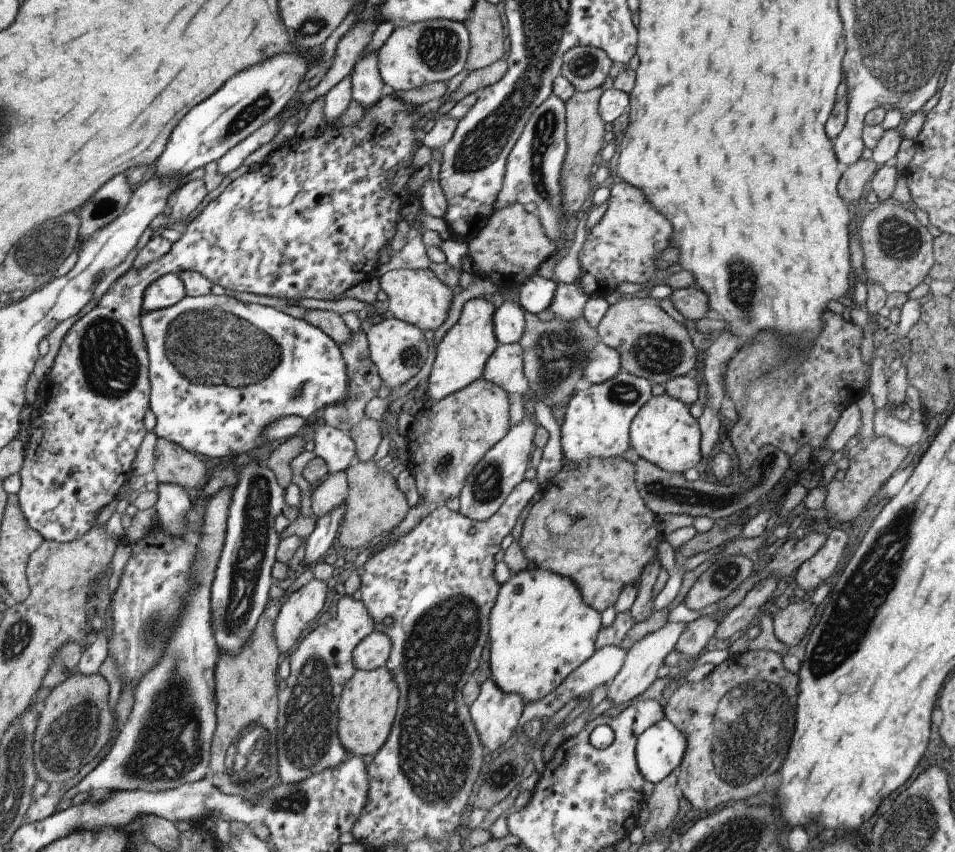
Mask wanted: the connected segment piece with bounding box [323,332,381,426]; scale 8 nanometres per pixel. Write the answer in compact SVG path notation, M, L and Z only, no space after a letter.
M350 332L352 336L347 343L338 345L341 356L346 368L346 377L348 387L346 390L346 400L335 406L325 407L323 410L323 420L327 425L334 426L339 422L347 422L349 424L357 424L363 418L363 408L369 399L373 399L380 387L381 380L377 374L374 364L369 358L368 342L366 335L361 333Z

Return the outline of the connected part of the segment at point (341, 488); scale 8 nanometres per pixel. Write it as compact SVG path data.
M337 473L319 483L310 492L310 508L315 517L327 514L332 508L343 505L348 484L345 473Z

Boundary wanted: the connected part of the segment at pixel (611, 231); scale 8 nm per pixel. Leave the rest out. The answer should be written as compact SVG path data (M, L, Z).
M616 180L610 185L608 201L607 209L600 220L586 232L583 245L577 253L579 276L575 282L589 297L605 297L615 291L621 282L633 282L640 284L642 288L652 285L649 280L652 280L658 271L655 269L655 260L667 248L671 236L671 224L665 222L663 216L659 216L659 212L645 200L639 188L633 188L623 180Z

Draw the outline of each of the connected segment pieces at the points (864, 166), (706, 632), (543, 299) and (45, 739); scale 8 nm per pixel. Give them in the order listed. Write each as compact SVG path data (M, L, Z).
M871 158L867 161L859 159L857 162L847 165L837 183L837 194L846 204L846 208L848 204L857 203L865 182L870 180L874 170L875 164Z
M706 615L686 623L673 648L681 653L679 660L698 656L701 648L709 642L709 638L714 636L717 625L715 619Z
M536 274L528 276L518 287L518 301L523 310L539 314L551 304L556 284Z
M99 673L72 674L54 686L43 701L32 740L37 778L51 782L74 782L105 746L113 718L109 711L109 687Z

